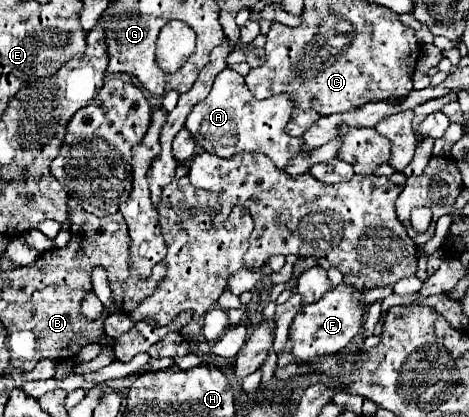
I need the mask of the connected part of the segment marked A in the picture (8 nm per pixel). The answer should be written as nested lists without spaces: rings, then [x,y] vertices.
[[[224,69],[216,77],[210,95],[194,105],[192,113],[186,119],[186,129],[192,133],[192,137],[204,151],[216,157],[228,159],[236,151],[258,151],[268,155],[278,169],[284,169],[288,159],[302,153],[302,139],[290,137],[284,131],[292,109],[294,103],[290,95],[280,93],[270,99],[258,101],[248,91],[242,75],[232,69]]]

